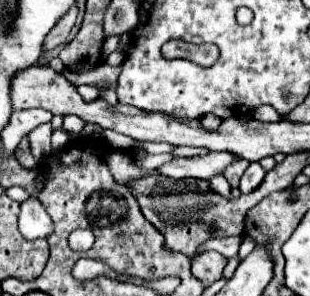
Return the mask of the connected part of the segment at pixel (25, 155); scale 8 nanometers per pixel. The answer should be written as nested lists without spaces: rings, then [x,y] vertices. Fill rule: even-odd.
[[[24,137],[22,141],[20,141],[20,155],[16,155],[18,157],[18,163],[24,167],[24,169],[32,169],[34,165],[36,165],[36,159],[32,157],[32,151],[30,151],[30,141],[28,141],[28,137]]]

